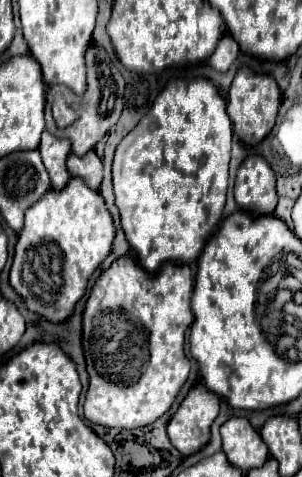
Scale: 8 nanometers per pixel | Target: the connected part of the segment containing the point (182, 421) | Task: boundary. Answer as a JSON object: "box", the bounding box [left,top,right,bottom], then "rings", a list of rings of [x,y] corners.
{"box":[168,385,218,455],"rings":[[[196,385],[188,391],[168,423],[168,437],[182,455],[192,455],[210,439],[210,425],[218,415],[218,395]]]}

